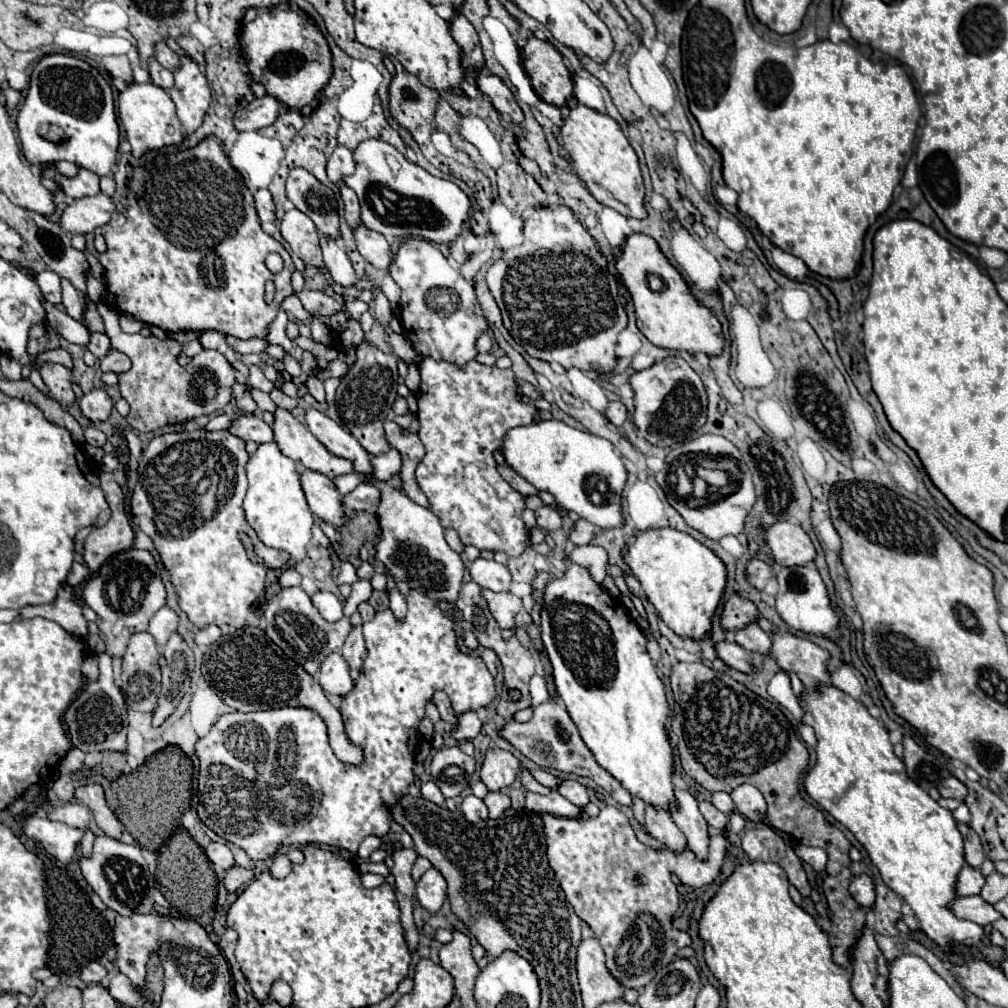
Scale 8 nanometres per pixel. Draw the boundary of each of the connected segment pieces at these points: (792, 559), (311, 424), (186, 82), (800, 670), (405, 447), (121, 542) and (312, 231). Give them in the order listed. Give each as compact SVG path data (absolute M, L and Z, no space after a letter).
M779 521L765 529L765 543L771 549L773 561L783 567L805 565L815 559L815 547L809 535L801 529L801 525Z
M309 409L305 413L305 421L309 431L325 445L329 453L335 453L337 457L349 459L353 463L353 471L359 475L371 475L373 465L369 459L369 453L359 445L359 441L345 429L341 429L335 421L325 417L323 413Z
M181 55L181 67L175 69L173 75L175 85L169 89L169 95L175 103L177 117L183 123L185 133L193 133L201 125L211 103L209 83L199 63L189 55Z
M773 633L767 655L775 659L783 671L795 673L809 691L819 683L831 683L825 667L829 651L805 637L793 633Z
M385 421L385 437L391 445L391 449L397 449L401 453L401 481L403 481L403 491L409 499L413 499L415 503L429 507L425 495L421 493L421 489L415 483L415 469L419 465L419 461L425 455L425 447L419 441L419 437L407 429L401 429L397 423L393 421Z
M101 471L99 479L111 509L111 517L103 527L93 529L83 541L83 561L91 573L95 573L111 555L133 547L133 529L123 509L123 491L115 483L113 473Z
M291 209L281 219L281 235L293 249L293 253L303 259L305 265L323 269L323 257L319 247L319 233L315 223L301 211Z

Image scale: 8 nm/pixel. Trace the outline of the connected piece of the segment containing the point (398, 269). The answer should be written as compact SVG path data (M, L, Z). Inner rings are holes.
M417 237L403 239L397 247L397 253L393 253L391 257L389 275L401 287L399 319L403 325L403 335L413 343L413 349L417 353L421 353L423 357L431 357L437 361L441 359L457 365L463 365L477 355L475 341L483 331L487 331L487 321L479 309L473 287L461 277L459 271L453 271L449 261L433 243ZM443 285L453 289L459 297L457 311L453 315L437 315L429 311L425 305L425 293L431 287L443 287Z

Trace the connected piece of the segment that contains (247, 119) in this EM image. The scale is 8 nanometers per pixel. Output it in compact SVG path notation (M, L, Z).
M269 95L263 99L253 99L247 107L233 115L233 127L237 131L257 131L271 125L281 111L281 103Z

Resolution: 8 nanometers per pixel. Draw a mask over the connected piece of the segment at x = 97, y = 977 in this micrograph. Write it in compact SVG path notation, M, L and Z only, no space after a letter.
M91 961L91 963L81 971L79 979L81 979L83 983L87 983L87 985L95 985L95 983L101 983L101 981L105 979L105 975L107 975L105 967L101 967L97 961Z

